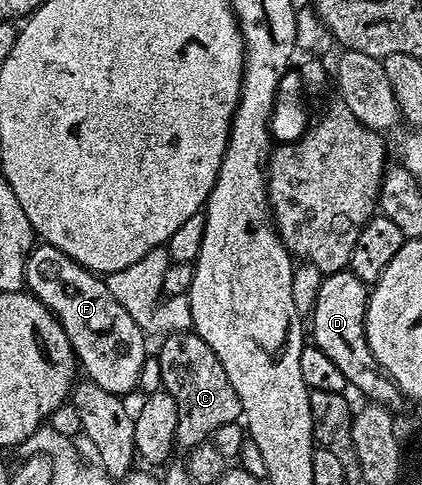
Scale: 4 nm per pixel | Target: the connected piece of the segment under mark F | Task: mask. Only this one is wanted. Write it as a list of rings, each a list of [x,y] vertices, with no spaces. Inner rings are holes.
[[[40,242],[26,258],[24,282],[27,291],[56,315],[87,379],[121,398],[127,397],[127,392],[137,391],[146,355],[146,336],[134,318],[115,301],[114,295],[97,273],[89,272],[62,254],[62,250]]]

